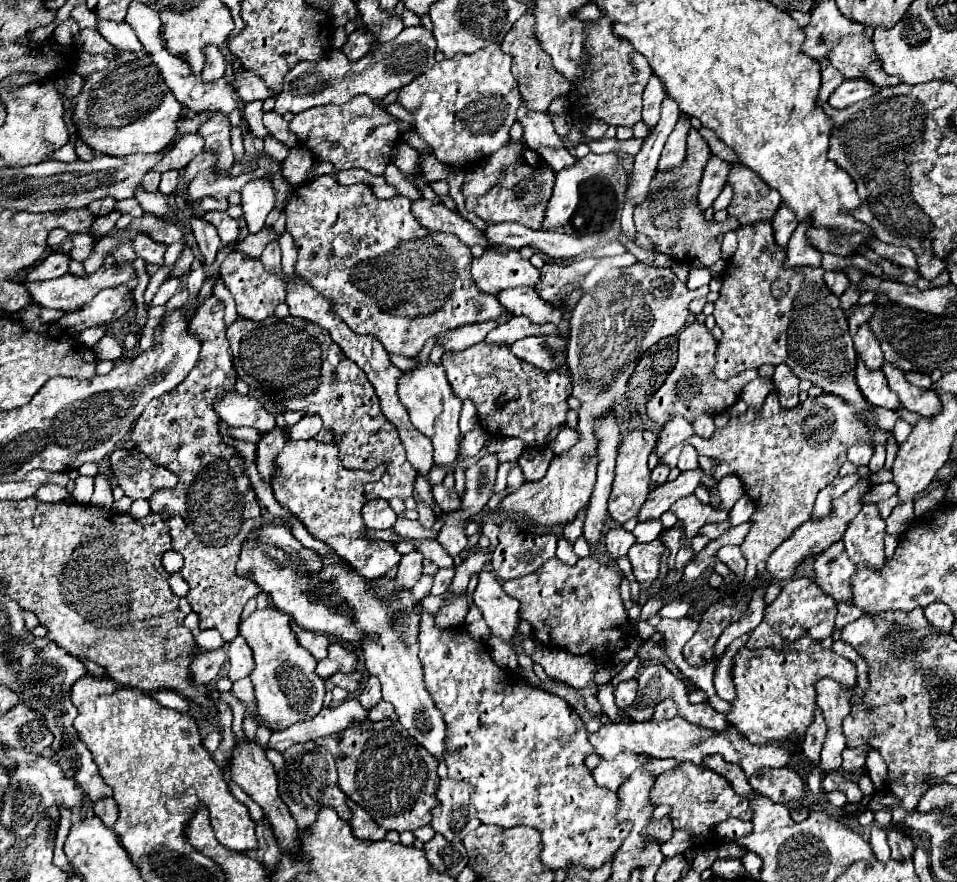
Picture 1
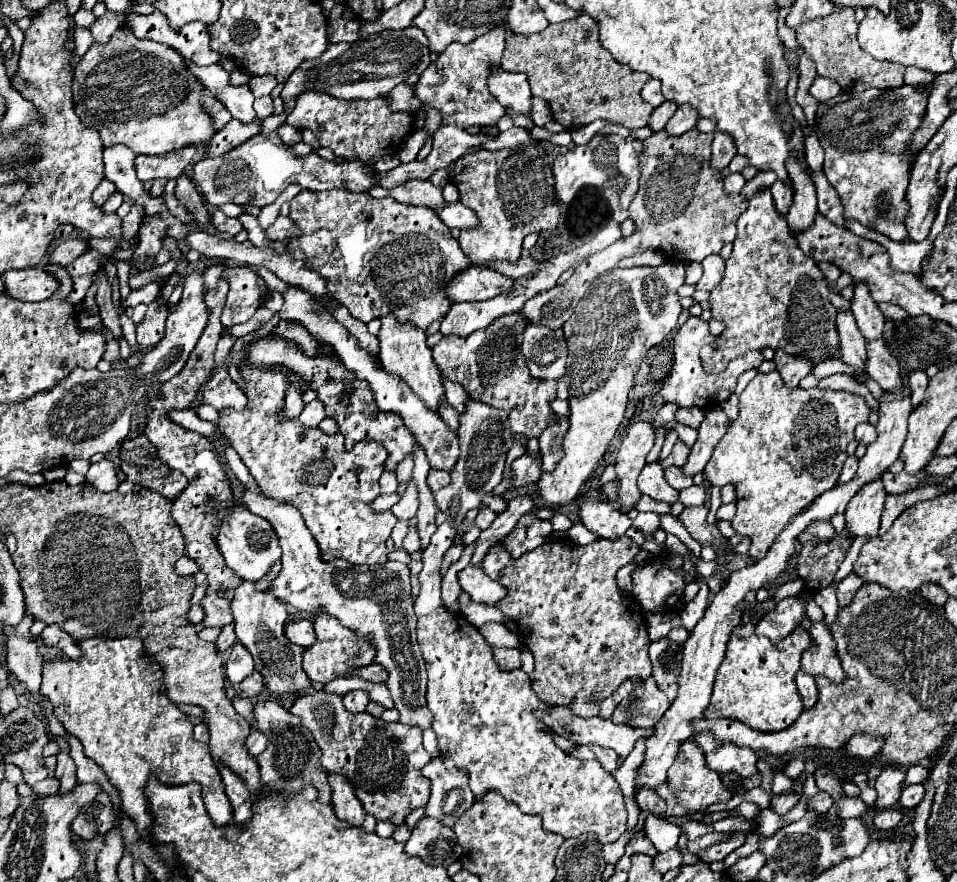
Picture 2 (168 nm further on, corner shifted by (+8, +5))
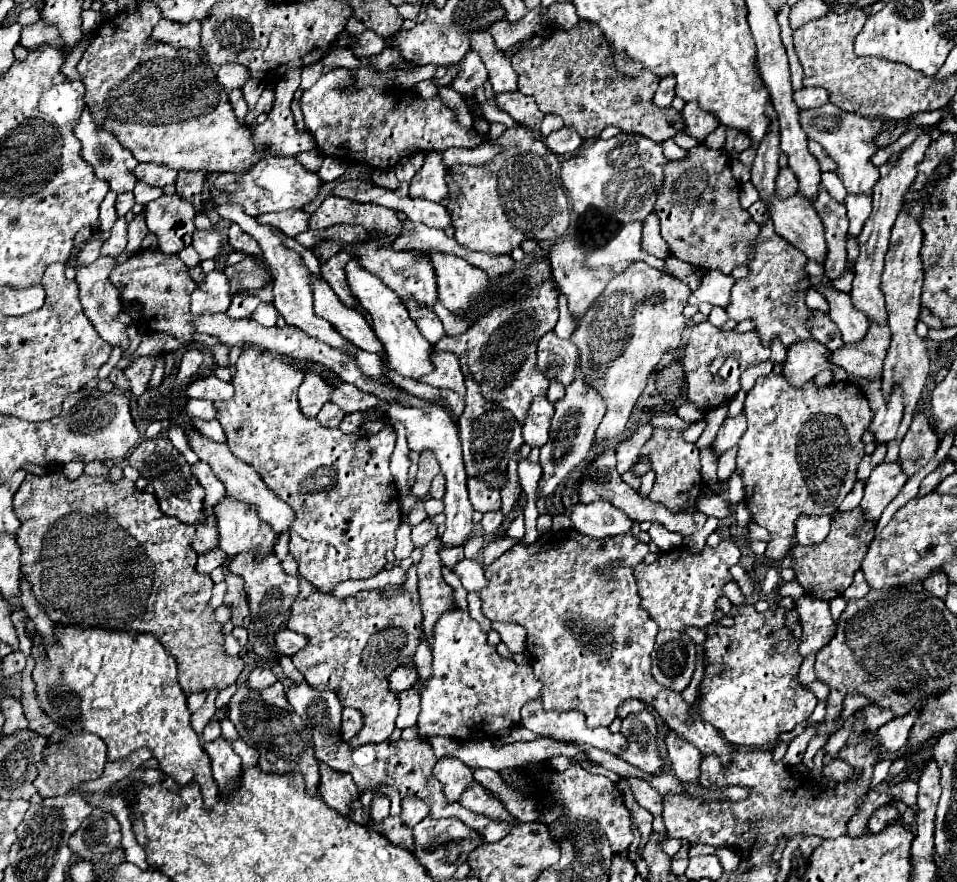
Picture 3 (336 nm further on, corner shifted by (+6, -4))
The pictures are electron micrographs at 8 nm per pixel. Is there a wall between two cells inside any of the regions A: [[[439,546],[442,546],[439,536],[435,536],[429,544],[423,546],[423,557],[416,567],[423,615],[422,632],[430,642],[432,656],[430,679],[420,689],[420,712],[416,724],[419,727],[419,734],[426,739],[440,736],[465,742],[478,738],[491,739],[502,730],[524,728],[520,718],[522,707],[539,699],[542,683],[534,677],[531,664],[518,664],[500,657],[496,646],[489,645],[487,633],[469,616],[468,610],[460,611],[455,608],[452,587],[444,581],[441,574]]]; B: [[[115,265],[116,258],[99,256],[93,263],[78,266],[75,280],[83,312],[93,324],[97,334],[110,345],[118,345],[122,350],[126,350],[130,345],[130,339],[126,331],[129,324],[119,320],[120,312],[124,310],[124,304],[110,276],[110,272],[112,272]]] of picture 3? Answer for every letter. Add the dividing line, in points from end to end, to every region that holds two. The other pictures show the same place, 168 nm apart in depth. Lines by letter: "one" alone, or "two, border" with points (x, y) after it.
A: two, border (455, 609), (450, 608), (446, 610), (434, 622), (429, 641)
B: one

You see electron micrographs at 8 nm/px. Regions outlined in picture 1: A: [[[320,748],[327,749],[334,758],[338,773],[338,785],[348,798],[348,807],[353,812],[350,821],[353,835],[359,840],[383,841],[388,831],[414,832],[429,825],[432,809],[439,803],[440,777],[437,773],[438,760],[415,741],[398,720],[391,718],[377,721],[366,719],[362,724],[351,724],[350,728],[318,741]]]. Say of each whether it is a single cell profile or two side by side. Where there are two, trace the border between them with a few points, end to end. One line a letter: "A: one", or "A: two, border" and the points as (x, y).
A: two, border (348, 800), (350, 799), (358, 804), (376, 824), (382, 826), (387, 831)

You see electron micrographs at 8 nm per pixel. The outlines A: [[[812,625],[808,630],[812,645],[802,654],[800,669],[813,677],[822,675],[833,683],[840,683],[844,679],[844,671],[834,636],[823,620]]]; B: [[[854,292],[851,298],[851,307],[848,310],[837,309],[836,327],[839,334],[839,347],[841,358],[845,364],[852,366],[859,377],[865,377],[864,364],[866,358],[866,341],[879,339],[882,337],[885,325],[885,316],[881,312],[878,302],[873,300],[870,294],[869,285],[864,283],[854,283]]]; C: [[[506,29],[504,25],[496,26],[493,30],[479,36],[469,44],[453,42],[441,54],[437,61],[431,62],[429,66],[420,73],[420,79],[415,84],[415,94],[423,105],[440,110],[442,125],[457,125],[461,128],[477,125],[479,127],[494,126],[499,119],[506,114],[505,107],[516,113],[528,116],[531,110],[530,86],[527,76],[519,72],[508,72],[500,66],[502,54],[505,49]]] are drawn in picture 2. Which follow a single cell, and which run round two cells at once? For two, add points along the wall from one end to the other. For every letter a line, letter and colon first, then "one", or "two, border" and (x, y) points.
A: one
B: two, border (850, 308), (858, 330), (865, 341)
C: two, border (499, 65), (493, 64), (489, 68), (486, 86), (488, 91), (504, 107)

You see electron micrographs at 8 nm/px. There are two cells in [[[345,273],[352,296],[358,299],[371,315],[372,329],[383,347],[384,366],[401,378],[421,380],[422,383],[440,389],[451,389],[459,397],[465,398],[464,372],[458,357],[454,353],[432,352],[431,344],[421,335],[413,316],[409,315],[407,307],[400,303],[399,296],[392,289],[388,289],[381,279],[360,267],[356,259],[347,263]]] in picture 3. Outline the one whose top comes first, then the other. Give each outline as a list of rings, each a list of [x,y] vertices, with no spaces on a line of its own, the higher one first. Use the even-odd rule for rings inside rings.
[[[356,259],[347,263],[345,273],[352,296],[358,299],[371,315],[372,329],[383,347],[384,366],[401,378],[406,377],[415,381],[432,373],[434,370],[431,362],[432,346],[419,332],[417,323],[413,316],[409,315],[407,307],[400,303],[399,296],[392,289],[388,289],[381,279],[360,267]]]
[[[435,353],[431,354],[434,370],[420,378],[422,383],[427,383],[432,387],[440,389],[451,389],[459,397],[465,398],[466,385],[464,383],[464,372],[461,361],[454,353]]]

